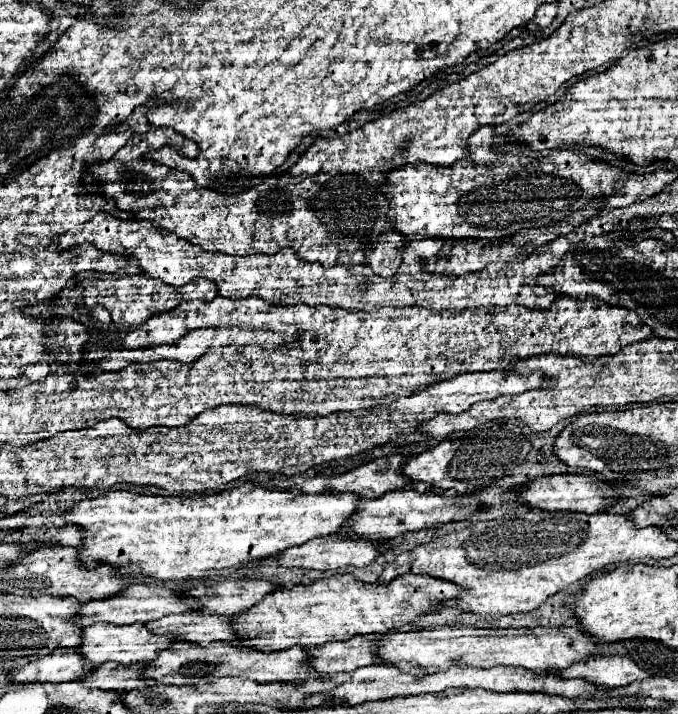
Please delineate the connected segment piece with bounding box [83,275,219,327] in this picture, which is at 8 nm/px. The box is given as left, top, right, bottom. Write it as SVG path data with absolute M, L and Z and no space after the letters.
M125 275L121 279L85 279L83 281L83 299L87 307L95 307L95 305L103 305L113 319L113 325L123 325L123 327L131 327L131 325L141 325L145 323L153 313L163 313L169 311L173 307L177 307L181 301L185 299L201 299L201 301L211 301L217 297L217 285L213 281L207 279L195 279L185 287L171 287L167 283L163 283L161 279L151 279L145 275Z

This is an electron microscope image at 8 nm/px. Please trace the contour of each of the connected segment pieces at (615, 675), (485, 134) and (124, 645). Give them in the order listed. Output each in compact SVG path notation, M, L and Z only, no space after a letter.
M595 657L587 661L573 663L565 671L561 671L563 677L583 677L589 679L589 683L601 683L605 687L625 687L635 681L649 679L651 673L637 667L633 659L627 657Z
M481 127L469 137L469 143L493 143L493 139L495 139L495 127Z
M95 623L95 625L83 629L83 643L77 647L77 651L81 655L85 655L91 663L97 663L97 665L107 663L107 661L131 665L131 663L147 663L149 659L153 659L157 655L157 651L165 651L165 647L171 647L175 641L179 641L179 637L157 635L141 623L131 623L131 625Z

